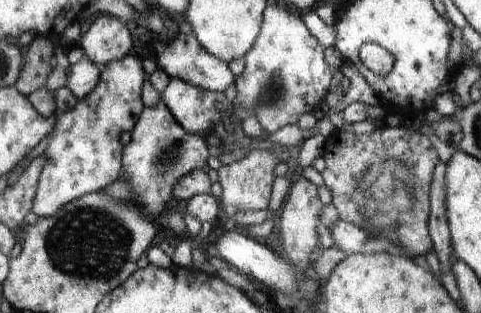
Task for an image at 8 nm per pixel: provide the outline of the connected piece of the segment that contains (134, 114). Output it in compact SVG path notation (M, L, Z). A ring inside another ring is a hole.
M134 51L126 58L108 62L101 67L100 78L94 90L67 112L56 111L55 124L42 156L46 162L38 178L32 210L38 217L50 218L68 202L108 188L116 182L122 168L123 146L119 138L131 132L143 112L144 86L143 58Z

